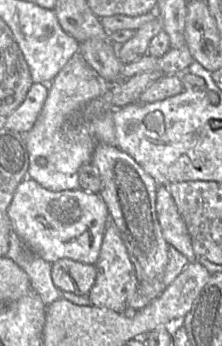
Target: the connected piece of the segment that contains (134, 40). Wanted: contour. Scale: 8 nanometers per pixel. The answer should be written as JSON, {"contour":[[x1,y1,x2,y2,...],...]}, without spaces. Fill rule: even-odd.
{"contour":[[158,16,143,24,131,39,117,47,120,61,128,64,147,54,152,38,161,30,163,30,163,26]]}

